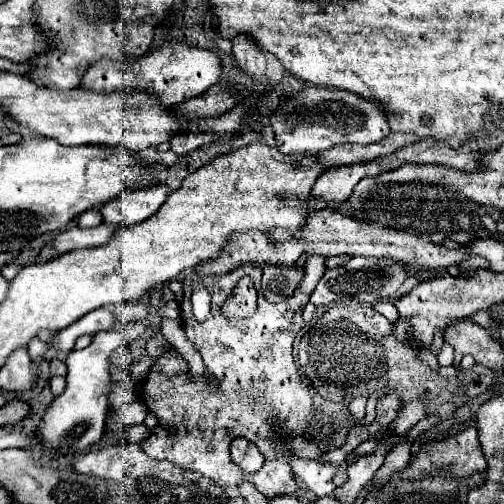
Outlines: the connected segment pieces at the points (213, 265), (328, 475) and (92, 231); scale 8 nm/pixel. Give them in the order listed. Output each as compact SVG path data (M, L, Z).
M320 210L308 216L308 220L300 226L296 234L288 230L272 230L272 232L260 232L260 230L248 230L248 232L236 232L230 234L228 244L224 246L220 258L214 258L212 262L200 262L198 274L200 276L222 276L242 264L282 264L290 266L294 264L302 254L308 256L372 256L372 258L392 258L396 262L404 262L408 266L424 266L424 268L448 268L452 264L460 264L470 254L466 248L448 250L440 244L430 242L428 238L418 238L400 230L384 228L380 224L368 224L354 220L350 216L344 216L340 212L332 210Z
M292 458L290 460L292 472L294 476L302 478L306 482L306 486L320 498L320 496L330 496L332 490L336 488L332 478L336 474L336 466L332 464L318 464L314 460L300 460L300 458Z
M100 224L96 228L78 228L76 226L70 230L62 230L54 240L50 240L50 244L58 254L78 250L78 248L94 248L94 246L108 242L108 238L114 234L114 230L116 230L116 226L112 226L112 224Z

